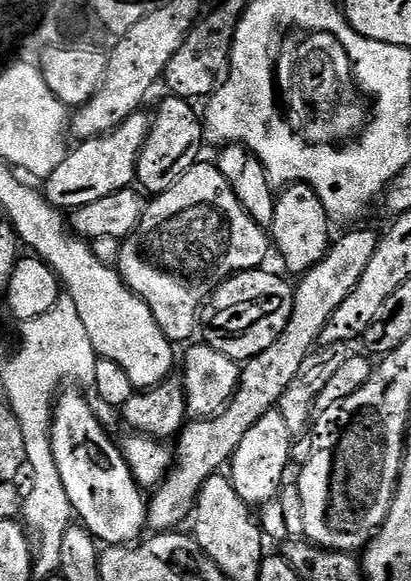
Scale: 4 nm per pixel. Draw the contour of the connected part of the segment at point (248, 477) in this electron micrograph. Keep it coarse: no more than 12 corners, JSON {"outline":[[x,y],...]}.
{"outline":[[274,407],[230,462],[249,507],[275,502],[294,438]]}

